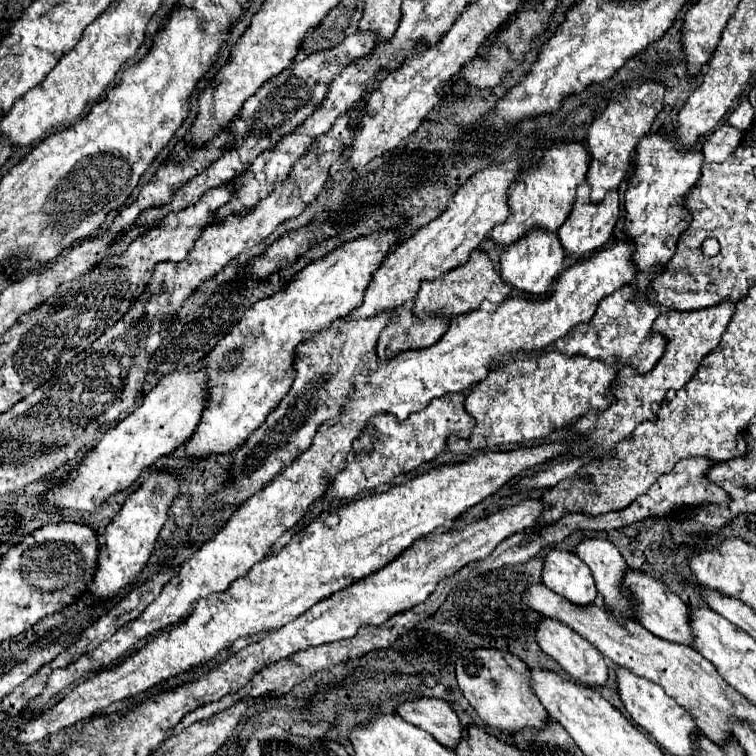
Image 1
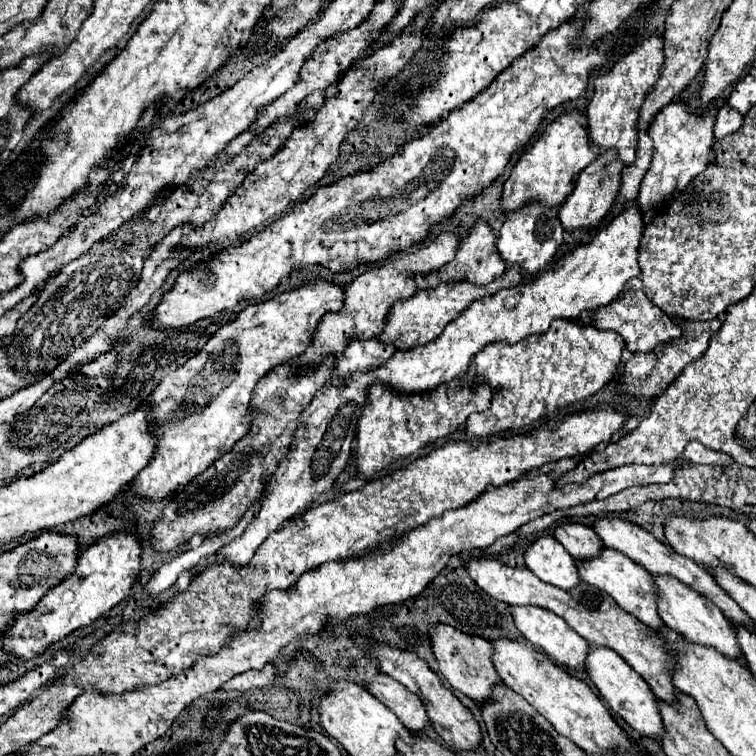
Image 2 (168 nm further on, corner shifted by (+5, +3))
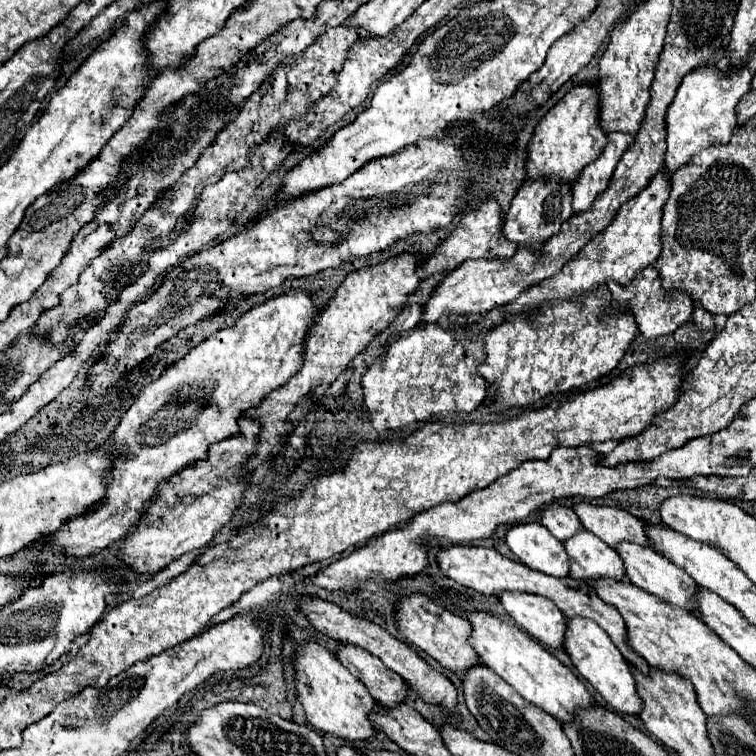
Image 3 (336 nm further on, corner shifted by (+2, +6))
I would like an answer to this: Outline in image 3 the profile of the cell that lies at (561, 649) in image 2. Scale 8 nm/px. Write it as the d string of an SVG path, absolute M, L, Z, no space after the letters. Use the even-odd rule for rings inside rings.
M505 590L499 594L499 600L517 626L521 626L531 638L551 650L563 648L565 618L549 598Z

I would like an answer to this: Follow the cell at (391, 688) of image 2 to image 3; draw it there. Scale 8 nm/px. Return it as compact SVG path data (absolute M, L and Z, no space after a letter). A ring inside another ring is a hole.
M341 642L337 646L337 660L357 678L363 682L363 686L369 690L369 694L385 704L393 706L397 702L405 700L405 682L399 674L389 670L377 656L371 652Z

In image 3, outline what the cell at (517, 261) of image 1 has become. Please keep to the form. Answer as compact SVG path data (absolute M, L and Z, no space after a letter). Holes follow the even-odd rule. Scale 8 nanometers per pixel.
M557 178L545 180L525 180L517 194L511 200L511 208L505 214L505 224L503 224L503 234L507 240L529 246L531 250L539 250L541 244L551 238L553 234L559 232L561 224L573 216L571 208L571 184L569 182L559 182Z

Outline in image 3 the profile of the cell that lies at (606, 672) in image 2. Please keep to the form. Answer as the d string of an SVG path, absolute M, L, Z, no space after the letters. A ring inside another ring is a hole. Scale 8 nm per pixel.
M589 618L567 620L563 646L577 672L603 696L607 704L611 704L621 714L637 714L641 710L641 698L635 690L635 680L629 670L629 662L621 656L611 638L603 634L601 626L595 626L595 622L591 622Z

